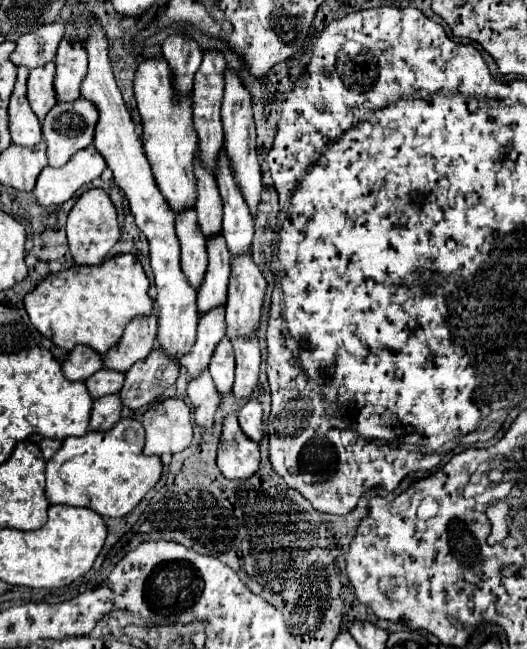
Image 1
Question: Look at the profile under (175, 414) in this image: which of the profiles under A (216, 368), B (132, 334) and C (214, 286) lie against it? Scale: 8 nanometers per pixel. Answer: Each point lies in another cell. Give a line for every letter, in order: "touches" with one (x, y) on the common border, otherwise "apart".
A: apart
B: apart
C: apart

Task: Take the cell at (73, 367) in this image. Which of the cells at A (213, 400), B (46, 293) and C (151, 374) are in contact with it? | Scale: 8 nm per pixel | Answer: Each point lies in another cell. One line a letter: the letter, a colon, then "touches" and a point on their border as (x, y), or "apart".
A: apart
B: touches (86, 345)
C: apart

